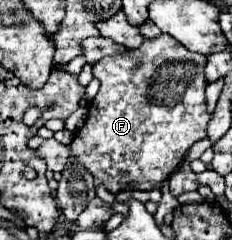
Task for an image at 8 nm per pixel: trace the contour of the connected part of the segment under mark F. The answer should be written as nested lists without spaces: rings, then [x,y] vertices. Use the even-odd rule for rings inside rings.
[[[168,34],[144,38],[142,46],[136,50],[126,50],[102,58],[92,68],[94,78],[100,80],[100,90],[88,108],[84,126],[78,130],[78,134],[68,146],[56,142],[54,138],[44,140],[34,150],[36,156],[44,158],[48,170],[62,172],[72,154],[78,158],[80,164],[88,168],[88,172],[92,172],[96,184],[104,184],[110,192],[126,190],[124,186],[128,182],[138,184],[140,190],[152,190],[160,186],[180,166],[192,144],[206,138],[206,126],[212,116],[206,110],[204,88],[208,82],[204,76],[204,64],[204,54],[184,48]]]

